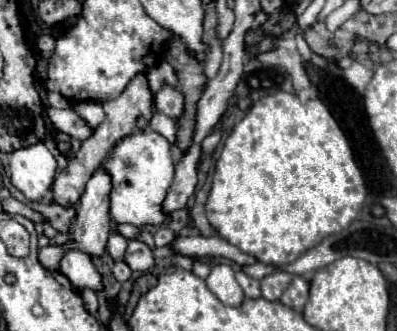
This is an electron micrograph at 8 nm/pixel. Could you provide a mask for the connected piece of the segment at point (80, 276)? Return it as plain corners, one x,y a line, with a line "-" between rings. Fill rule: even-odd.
69,250
65,258
61,260
61,272
75,284
77,288
101,288
101,276
95,270
91,256
79,252
79,250

